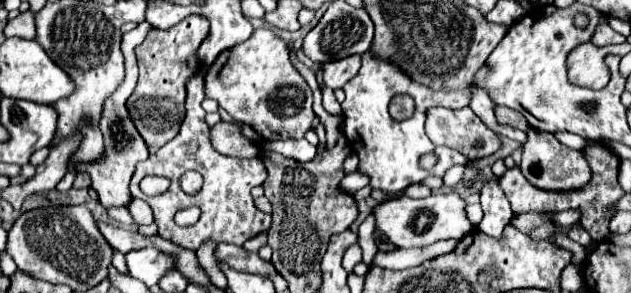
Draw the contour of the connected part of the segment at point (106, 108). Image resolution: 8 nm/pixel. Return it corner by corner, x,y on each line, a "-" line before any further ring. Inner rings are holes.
140,22
134,30
126,32
122,36
122,54
124,54
124,64
126,64
126,76
122,80
122,84
118,86
118,90
114,90
114,94
110,98
106,98
104,106
102,106
102,118
100,118
100,130
102,130
102,136
104,136
104,156
98,158
98,160
92,160
92,162
76,162
76,172
86,172
90,174
92,178
92,188
100,194
100,204
104,208
110,208
110,206
128,206
130,200
132,200
132,194
128,190
128,184
130,184
130,178
136,170
136,164
146,160
150,156
148,152
148,146
146,142
140,138
128,110
126,110
126,100
128,96
132,94
134,86
136,86
136,80
138,80
138,66
136,66
136,56
134,56
134,48
146,38
150,30
150,24
148,22

